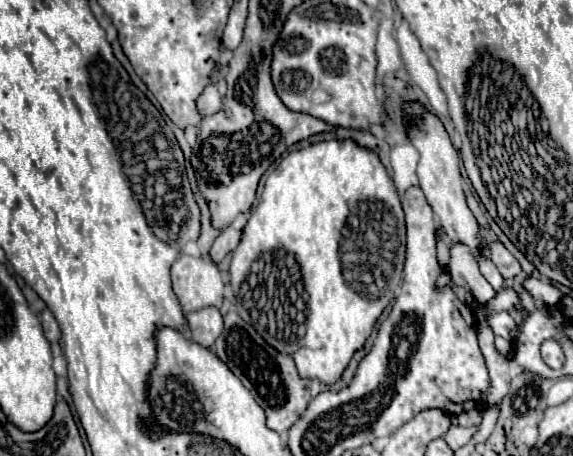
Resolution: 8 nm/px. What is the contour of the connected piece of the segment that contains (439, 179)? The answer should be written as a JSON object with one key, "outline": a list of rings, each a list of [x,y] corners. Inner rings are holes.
{"outline":[[[405,101],[401,105],[401,109],[403,109],[405,121],[409,123],[407,137],[421,153],[419,165],[417,165],[417,177],[419,177],[419,187],[425,193],[427,203],[433,207],[433,213],[437,215],[439,223],[443,225],[443,231],[447,233],[447,237],[451,241],[467,241],[467,245],[471,245],[471,249],[475,249],[475,255],[481,257],[479,225],[477,225],[475,215],[469,211],[465,195],[463,195],[463,179],[459,173],[459,155],[453,149],[441,119],[437,115],[429,113],[421,103],[413,103],[413,101]],[[411,119],[419,119],[419,121],[411,125]]]}

